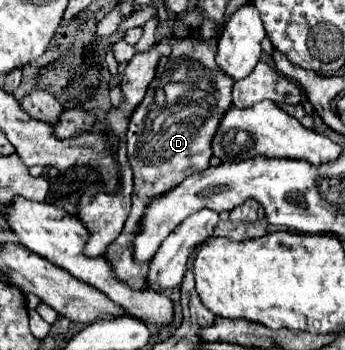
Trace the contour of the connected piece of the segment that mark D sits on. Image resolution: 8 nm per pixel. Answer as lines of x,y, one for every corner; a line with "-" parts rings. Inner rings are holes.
200,35
186,39
172,37
170,45
172,55
160,59
156,77
128,123
126,155
134,175
132,211
120,237
106,249
106,257
116,277
132,289
148,287
148,265
136,265
136,261
132,261
132,237
136,235
136,225
140,225
140,217
144,217
148,201
152,201
152,197
160,197
160,193
168,193
168,189
174,189
186,177
210,167
210,141
220,119
232,105
230,93
234,83
228,75
218,71
214,61
216,39
202,41

